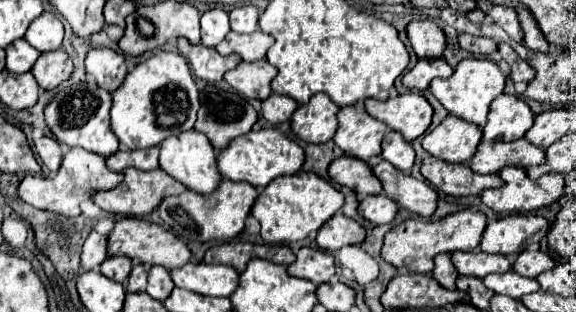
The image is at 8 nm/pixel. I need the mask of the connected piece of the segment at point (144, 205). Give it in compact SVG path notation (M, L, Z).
M133 167L125 169L125 179L123 183L119 183L113 191L99 191L97 195L93 195L93 201L107 213L113 215L127 215L127 217L143 217L149 215L165 197L171 195L181 195L185 191L185 185L175 181L173 177L169 177L165 171L161 169L153 169L153 171L137 171Z

